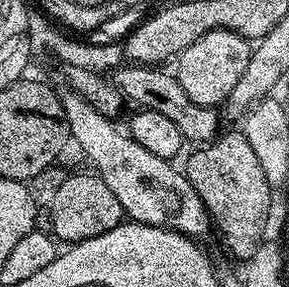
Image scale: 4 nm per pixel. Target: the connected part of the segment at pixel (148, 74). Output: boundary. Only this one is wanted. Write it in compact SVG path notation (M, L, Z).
M133 63L114 68L110 72L109 79L123 93L128 102L133 101L140 108L160 111L161 115L173 119L173 123L177 124L186 142L190 144L193 142L193 145L204 145L218 136L220 129L217 112L219 111L215 107L201 106L191 101L185 89L181 87L176 74L167 73L161 67L140 66Z

